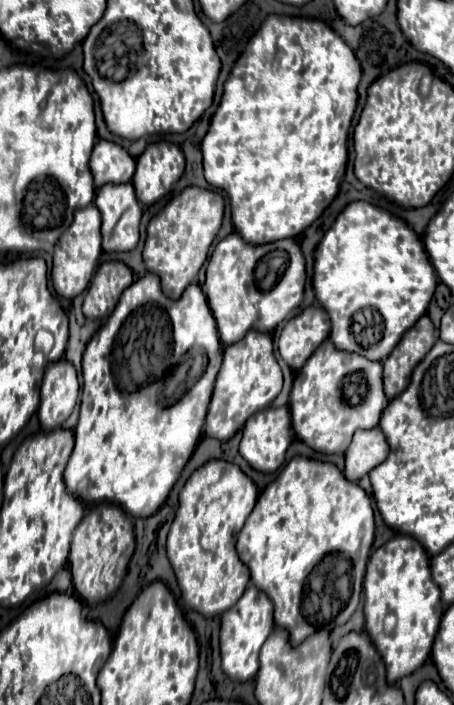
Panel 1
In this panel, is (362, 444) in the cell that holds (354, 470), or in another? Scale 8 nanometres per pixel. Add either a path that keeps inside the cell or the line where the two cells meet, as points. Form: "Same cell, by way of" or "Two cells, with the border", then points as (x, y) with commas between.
Same cell, by way of (354, 457)

